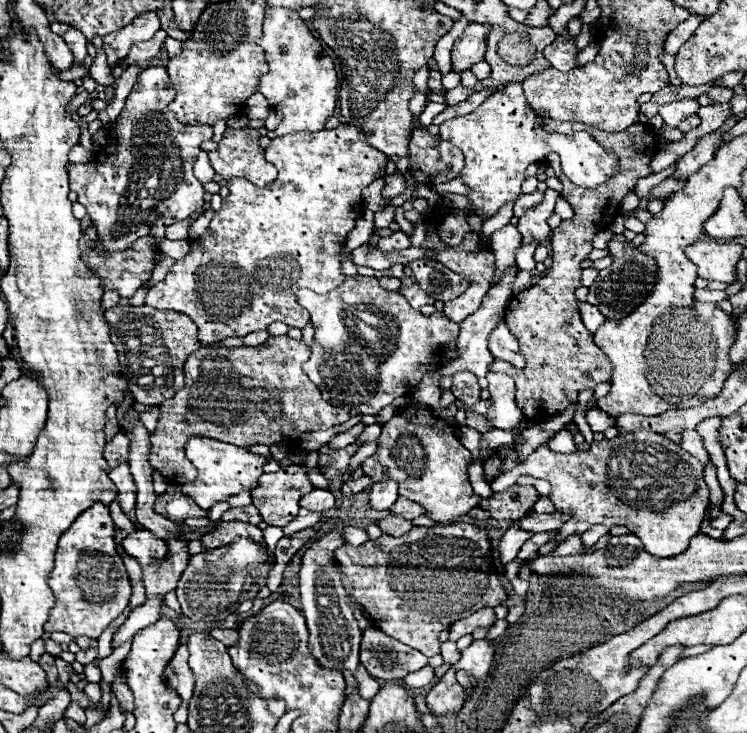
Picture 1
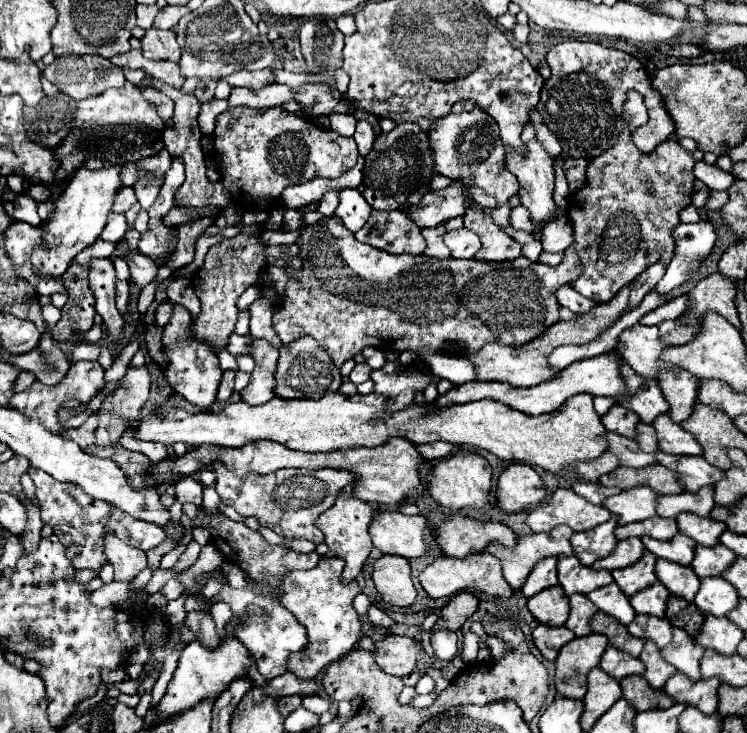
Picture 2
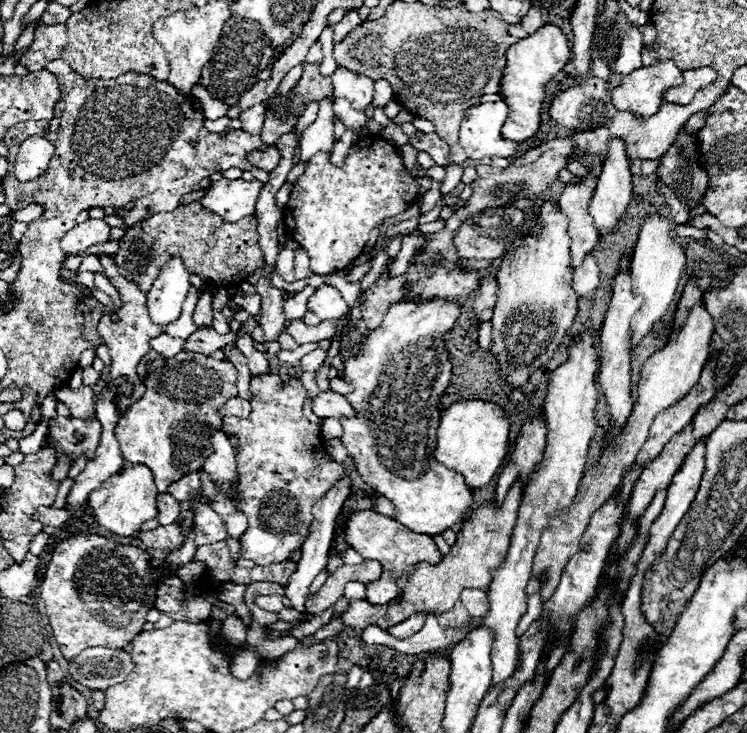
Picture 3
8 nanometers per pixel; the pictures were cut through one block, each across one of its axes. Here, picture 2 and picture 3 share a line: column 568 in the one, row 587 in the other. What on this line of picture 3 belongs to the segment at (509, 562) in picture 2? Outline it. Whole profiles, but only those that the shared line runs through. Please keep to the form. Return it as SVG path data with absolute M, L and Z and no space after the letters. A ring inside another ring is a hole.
M690 280L686 284L684 292L682 292L682 298L680 298L680 304L678 304L678 310L676 310L676 316L674 316L674 328L668 336L668 344L644 362L642 376L640 376L638 386L636 386L636 392L638 392L636 404L634 404L634 408L632 408L632 412L630 412L630 416L628 416L628 420L622 428L622 434L614 442L614 448L604 450L602 456L596 460L596 464L582 474L578 494L574 496L568 512L558 512L550 520L550 526L544 530L540 546L536 550L534 570L532 570L534 576L532 576L532 582L528 584L528 594L540 592L544 602L552 596L568 558L580 550L580 538L586 532L592 514L620 486L622 472L628 464L632 464L636 460L638 452L642 450L642 446L648 438L648 430L650 430L656 414L660 410L672 406L674 402L678 402L698 382L702 366L706 364L706 360L710 356L710 336L712 336L712 332L714 332L714 324L712 324L710 314L702 306L702 292L696 288L694 280ZM542 570L548 572L548 580L544 584L540 584L540 580L538 580Z

